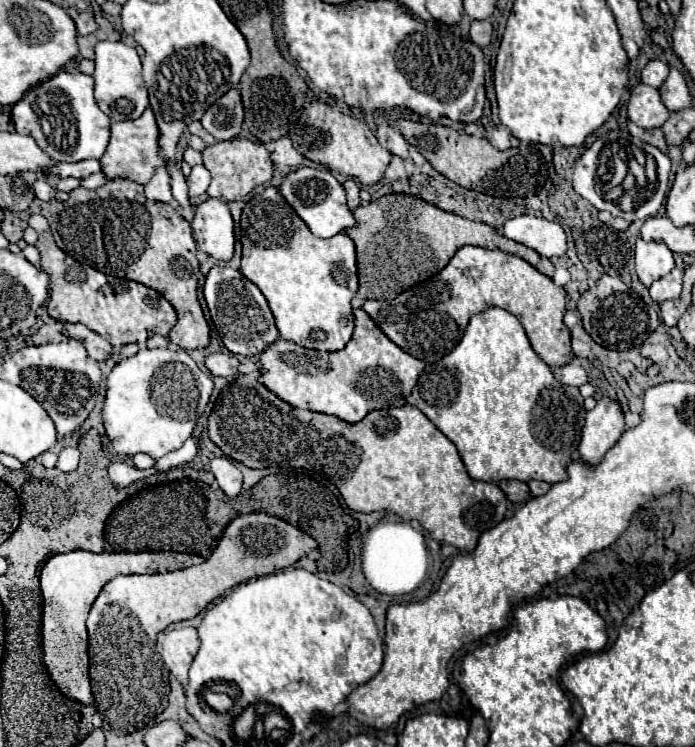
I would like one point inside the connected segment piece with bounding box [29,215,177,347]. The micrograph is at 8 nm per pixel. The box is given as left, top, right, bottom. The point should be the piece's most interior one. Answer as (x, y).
(78, 295)

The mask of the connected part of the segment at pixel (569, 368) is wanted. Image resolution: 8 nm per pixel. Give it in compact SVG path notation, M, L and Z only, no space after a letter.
M567 363L563 367L555 367L553 369L553 375L559 383L565 383L565 385L575 385L575 387L581 387L583 383L587 383L587 373L581 365L575 365L575 363Z

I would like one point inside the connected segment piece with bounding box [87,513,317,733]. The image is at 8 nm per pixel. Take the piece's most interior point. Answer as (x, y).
(130, 610)

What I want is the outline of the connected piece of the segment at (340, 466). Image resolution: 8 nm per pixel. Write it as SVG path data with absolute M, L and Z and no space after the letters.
M259 371L237 375L221 391L209 415L209 437L229 459L239 461L251 469L279 465L313 469L317 463L321 463L323 473L339 489L351 511L393 511L405 521L417 519L423 529L429 531L431 539L455 545L457 549L473 551L479 535L503 521L507 511L505 493L495 483L471 479L457 453L457 447L417 407L403 405L399 409L379 409L371 411L359 423L345 423L333 415L291 407L267 387L263 387L259 383L259 375Z

